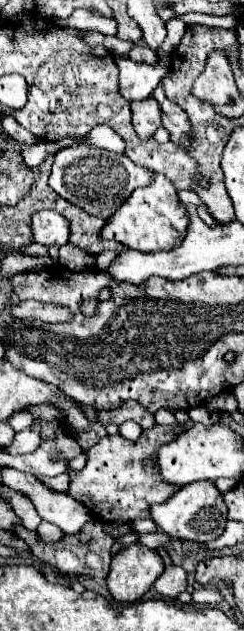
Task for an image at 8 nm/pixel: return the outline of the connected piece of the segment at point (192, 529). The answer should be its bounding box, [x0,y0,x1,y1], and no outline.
[151,483,227,543]

